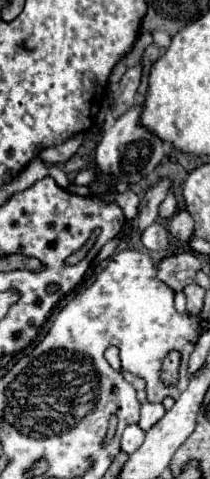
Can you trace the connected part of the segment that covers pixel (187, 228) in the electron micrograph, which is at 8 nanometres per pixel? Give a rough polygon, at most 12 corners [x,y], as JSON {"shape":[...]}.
{"shape":[[185,209],[169,221],[169,233],[187,243],[193,235],[193,217]]}

